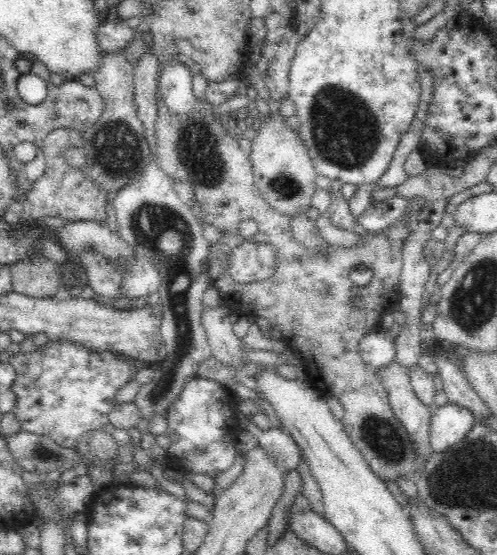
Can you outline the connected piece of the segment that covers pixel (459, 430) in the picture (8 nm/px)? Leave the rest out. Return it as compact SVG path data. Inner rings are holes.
M447 403L444 406L435 407L430 421L430 446L433 452L447 452L450 446L457 444L467 436L476 422L475 415L461 405Z

